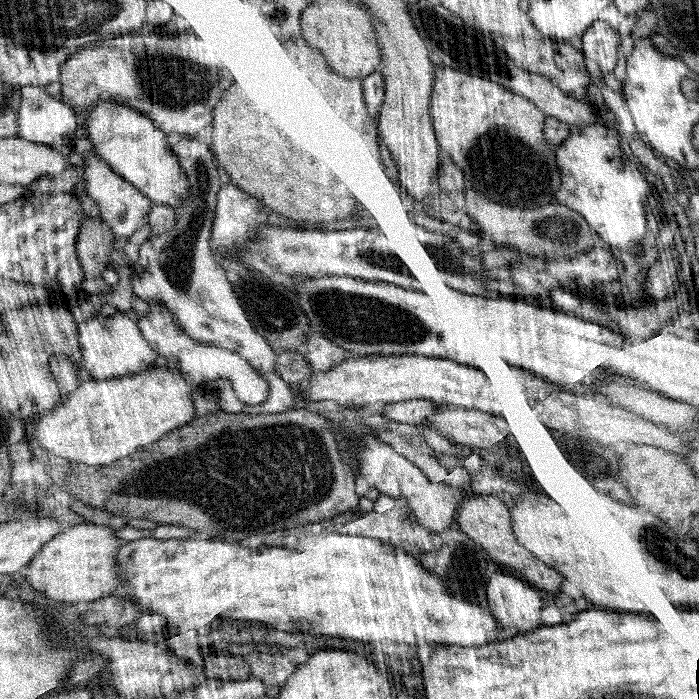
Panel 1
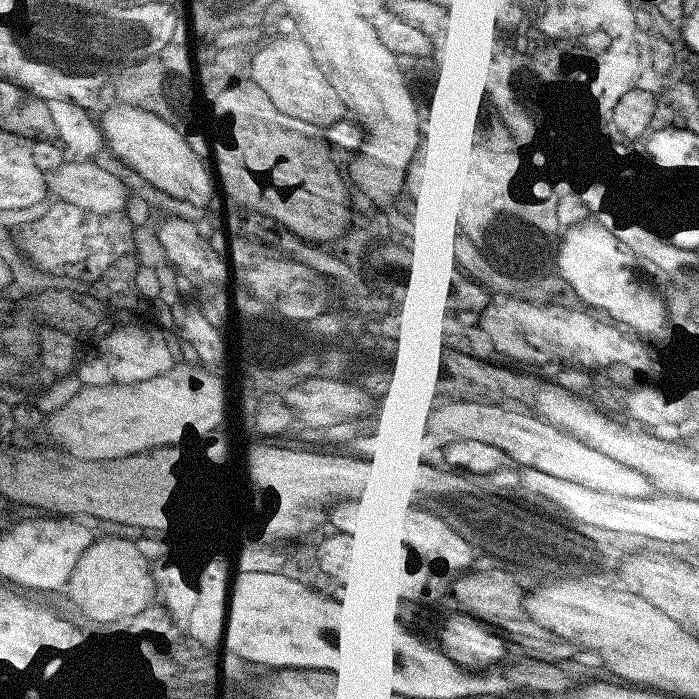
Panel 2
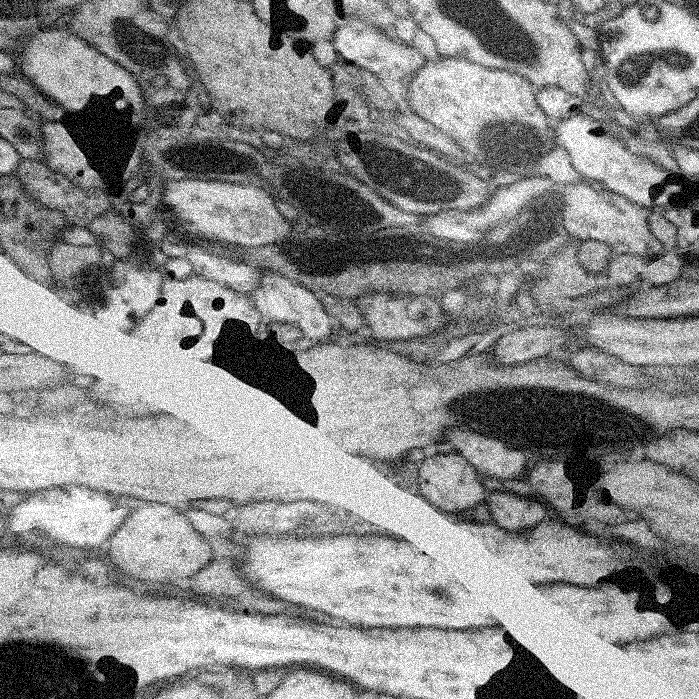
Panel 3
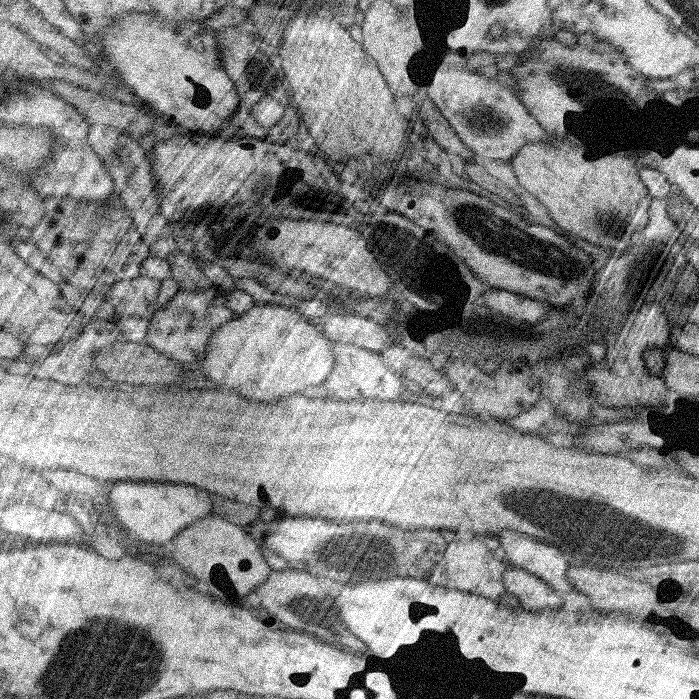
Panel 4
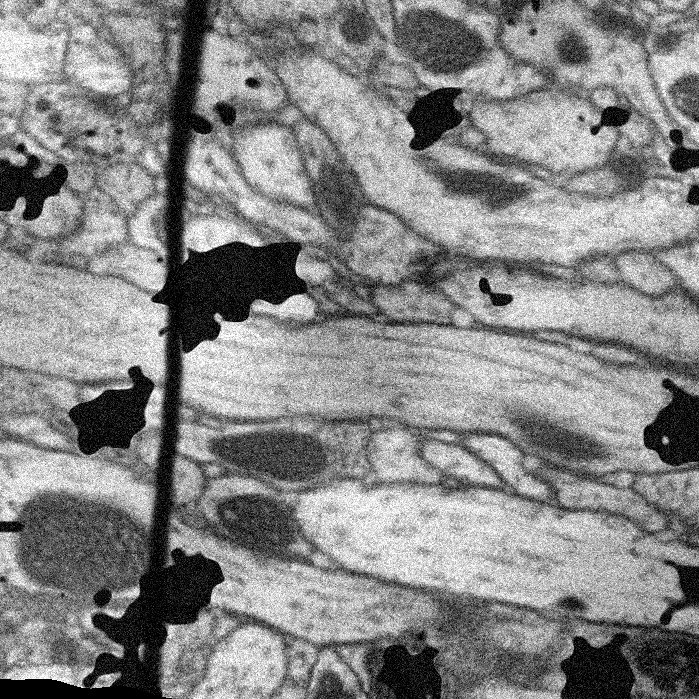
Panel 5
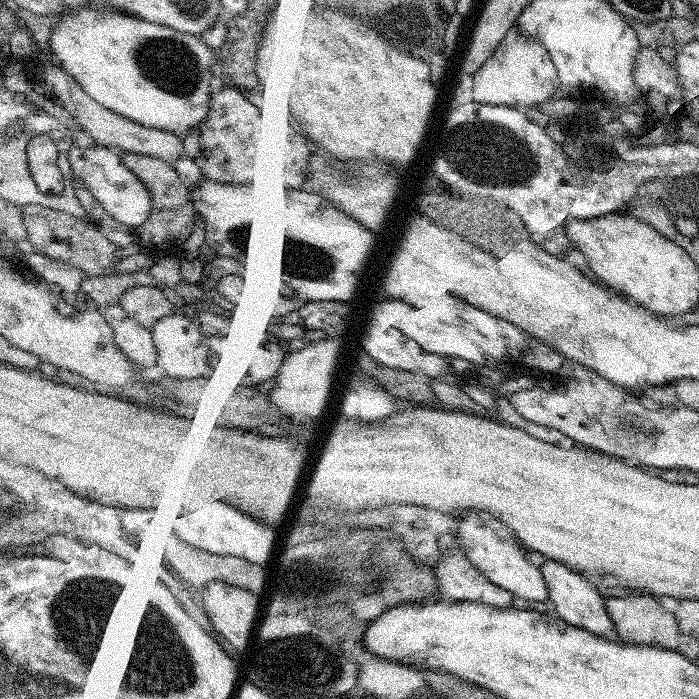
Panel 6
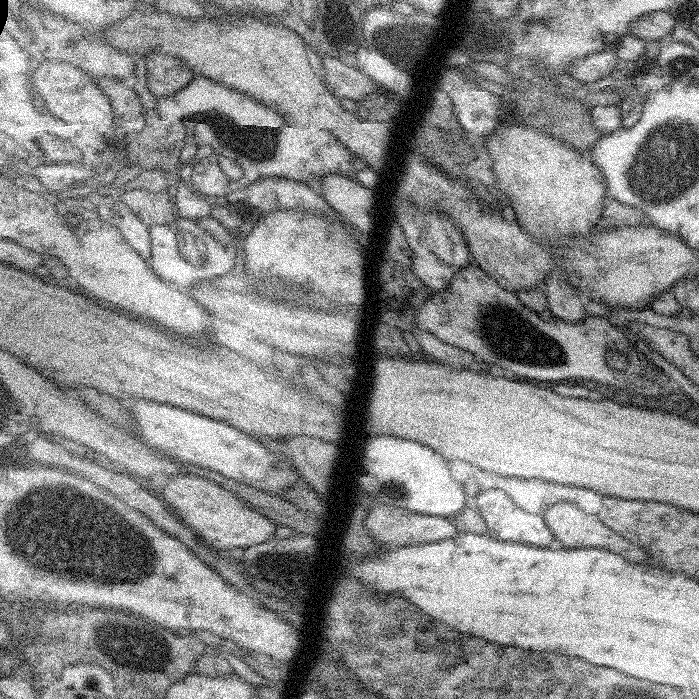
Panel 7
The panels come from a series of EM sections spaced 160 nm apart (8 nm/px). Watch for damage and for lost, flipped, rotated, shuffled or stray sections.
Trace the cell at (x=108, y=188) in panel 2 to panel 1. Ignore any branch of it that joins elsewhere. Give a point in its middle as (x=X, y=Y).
(x=17, y=163)

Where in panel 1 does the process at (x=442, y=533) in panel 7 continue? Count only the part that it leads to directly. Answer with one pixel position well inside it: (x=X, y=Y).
(x=432, y=504)

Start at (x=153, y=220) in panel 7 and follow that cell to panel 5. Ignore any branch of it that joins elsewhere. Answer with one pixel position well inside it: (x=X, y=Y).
(x=131, y=185)

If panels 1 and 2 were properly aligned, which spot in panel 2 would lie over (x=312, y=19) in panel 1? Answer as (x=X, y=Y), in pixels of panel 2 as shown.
(x=266, y=79)

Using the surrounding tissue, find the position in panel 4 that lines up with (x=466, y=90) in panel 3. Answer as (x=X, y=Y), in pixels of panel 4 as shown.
(x=563, y=159)

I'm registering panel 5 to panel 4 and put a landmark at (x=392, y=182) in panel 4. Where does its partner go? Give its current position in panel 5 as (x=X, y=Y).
(x=325, y=81)

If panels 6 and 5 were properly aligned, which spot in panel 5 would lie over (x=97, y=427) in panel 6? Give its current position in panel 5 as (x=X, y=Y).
(x=73, y=299)

